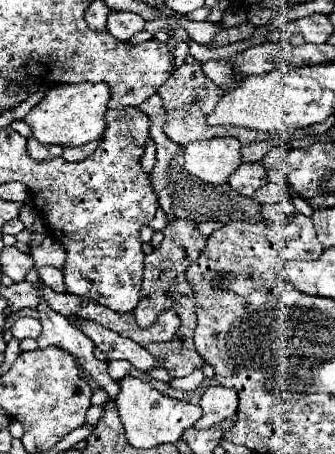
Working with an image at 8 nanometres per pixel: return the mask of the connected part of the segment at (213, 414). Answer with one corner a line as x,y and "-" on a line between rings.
208,387
200,397
200,407
204,409
202,419
196,423
198,429
210,429
224,419
236,415
238,395
228,387

